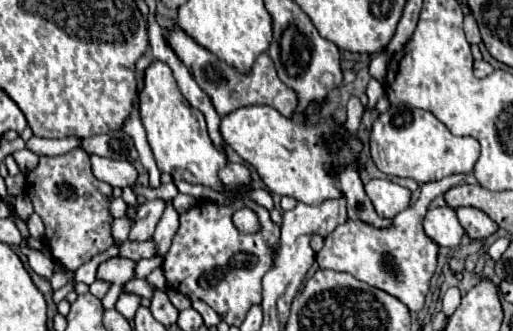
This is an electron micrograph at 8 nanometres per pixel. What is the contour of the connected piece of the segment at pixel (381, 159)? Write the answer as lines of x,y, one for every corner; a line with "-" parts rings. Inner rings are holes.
408,105
390,107
380,115
370,133
370,153
376,167
388,177
410,177
414,181
430,183
440,181
454,173
472,173
480,155
480,145
474,137
458,137
444,127
430,111
414,109

